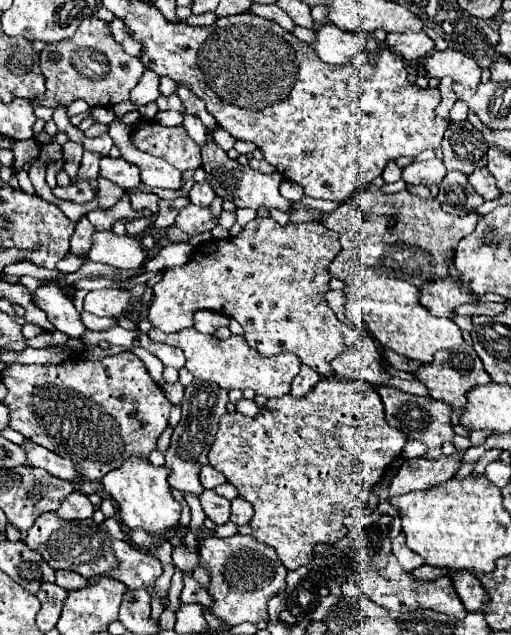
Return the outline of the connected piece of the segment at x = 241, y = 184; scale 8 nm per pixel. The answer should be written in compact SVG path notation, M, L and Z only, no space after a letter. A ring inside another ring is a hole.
M208 141L206 145L202 145L202 169L206 171L206 181L212 185L214 193L220 195L224 201L232 201L236 207L252 207L252 209L280 209L286 211L290 207L290 201L286 201L278 187L280 187L280 173L260 173L254 171L250 165L240 165L238 161L230 159L226 155L226 151L222 151L214 141Z

